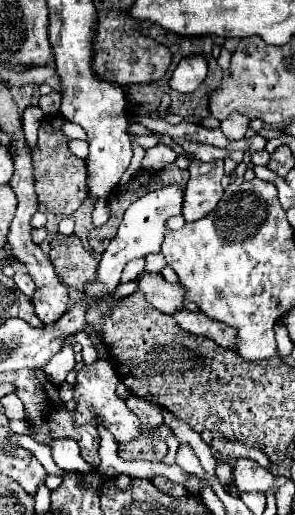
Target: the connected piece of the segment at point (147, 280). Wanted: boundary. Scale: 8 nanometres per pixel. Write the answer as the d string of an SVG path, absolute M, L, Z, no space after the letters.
M142 274L138 280L138 290L146 296L154 308L164 314L176 312L182 308L184 290L180 284L168 284L162 274Z

